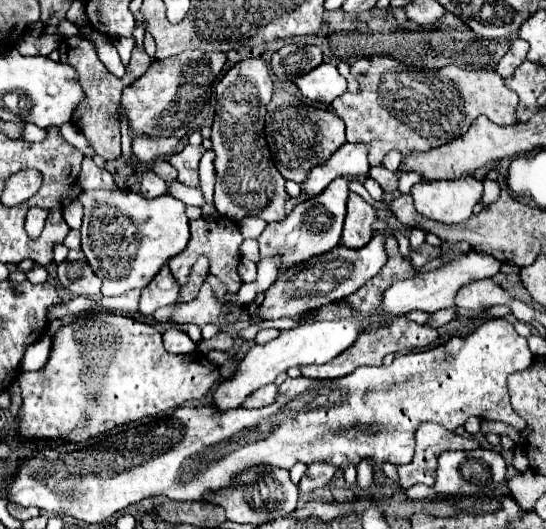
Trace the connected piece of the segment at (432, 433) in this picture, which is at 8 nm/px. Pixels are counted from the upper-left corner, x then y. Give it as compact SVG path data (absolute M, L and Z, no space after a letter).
M424 422L415 434L416 456L410 464L398 466L398 484L410 488L414 484L432 486L436 478L436 458L442 450L472 450L478 448L478 440L468 434L454 434L442 426Z

